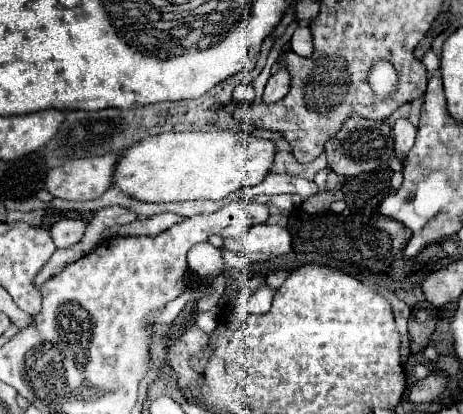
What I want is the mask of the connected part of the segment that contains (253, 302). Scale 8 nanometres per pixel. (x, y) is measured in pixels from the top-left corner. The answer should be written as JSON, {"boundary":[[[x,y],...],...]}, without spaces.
{"boundary":[[[267,282],[259,284],[259,288],[251,292],[249,312],[251,314],[265,314],[265,312],[269,312],[271,300],[273,300],[273,288]]]}

